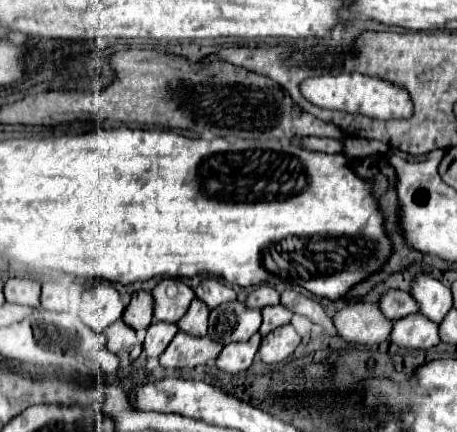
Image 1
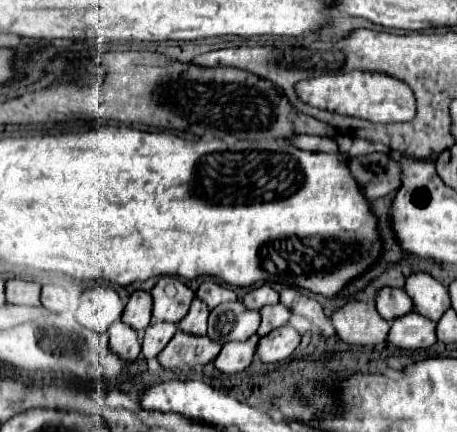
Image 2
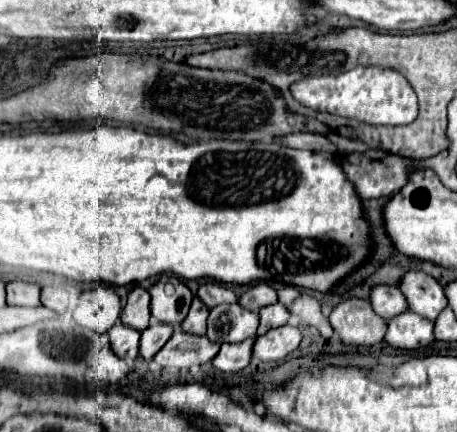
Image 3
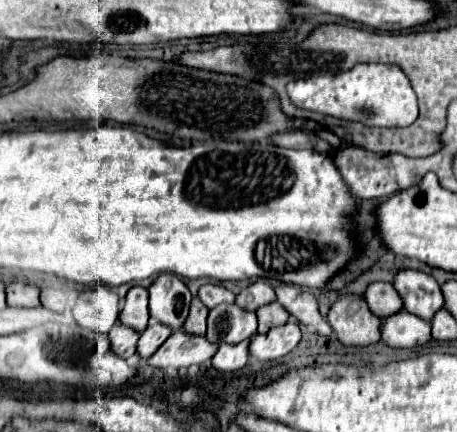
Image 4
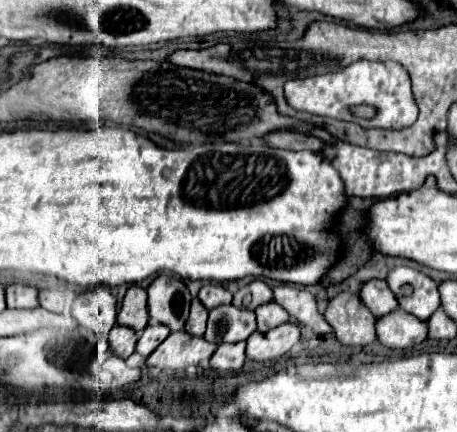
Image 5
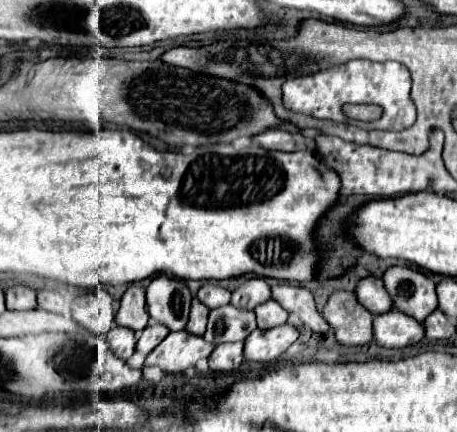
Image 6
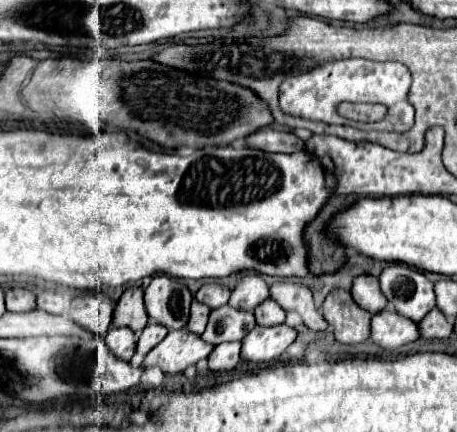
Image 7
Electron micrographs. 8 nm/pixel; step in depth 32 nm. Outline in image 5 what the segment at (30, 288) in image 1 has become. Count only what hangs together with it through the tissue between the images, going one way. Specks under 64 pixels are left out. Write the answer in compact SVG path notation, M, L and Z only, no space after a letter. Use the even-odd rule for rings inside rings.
M10 284L6 286L6 304L8 308L36 308L38 290L24 284Z

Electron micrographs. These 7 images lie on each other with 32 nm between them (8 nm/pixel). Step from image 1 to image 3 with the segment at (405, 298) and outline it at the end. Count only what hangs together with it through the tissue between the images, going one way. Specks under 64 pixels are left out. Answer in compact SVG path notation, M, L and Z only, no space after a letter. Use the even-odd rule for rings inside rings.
M376 286L372 288L370 298L374 312L384 320L390 320L392 316L398 316L408 310L408 302L404 300L404 294L396 286Z

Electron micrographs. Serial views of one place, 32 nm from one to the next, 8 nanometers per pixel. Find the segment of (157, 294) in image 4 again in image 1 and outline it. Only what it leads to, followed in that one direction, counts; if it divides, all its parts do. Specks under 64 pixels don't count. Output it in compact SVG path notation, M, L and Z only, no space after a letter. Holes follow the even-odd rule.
M166 278L152 290L152 296L154 316L164 322L178 322L194 300L194 290L176 278Z

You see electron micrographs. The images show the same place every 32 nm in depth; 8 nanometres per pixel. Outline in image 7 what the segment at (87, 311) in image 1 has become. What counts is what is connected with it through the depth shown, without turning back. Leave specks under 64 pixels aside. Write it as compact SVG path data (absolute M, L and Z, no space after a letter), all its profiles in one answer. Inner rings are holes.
M104 292L78 296L72 300L70 318L82 328L104 338L112 322L112 300Z

